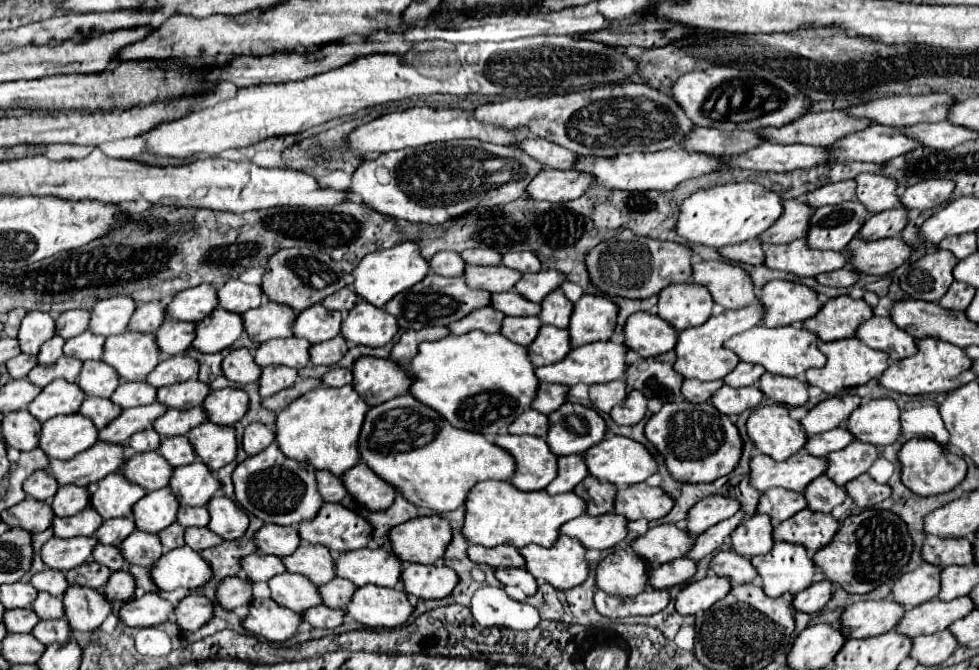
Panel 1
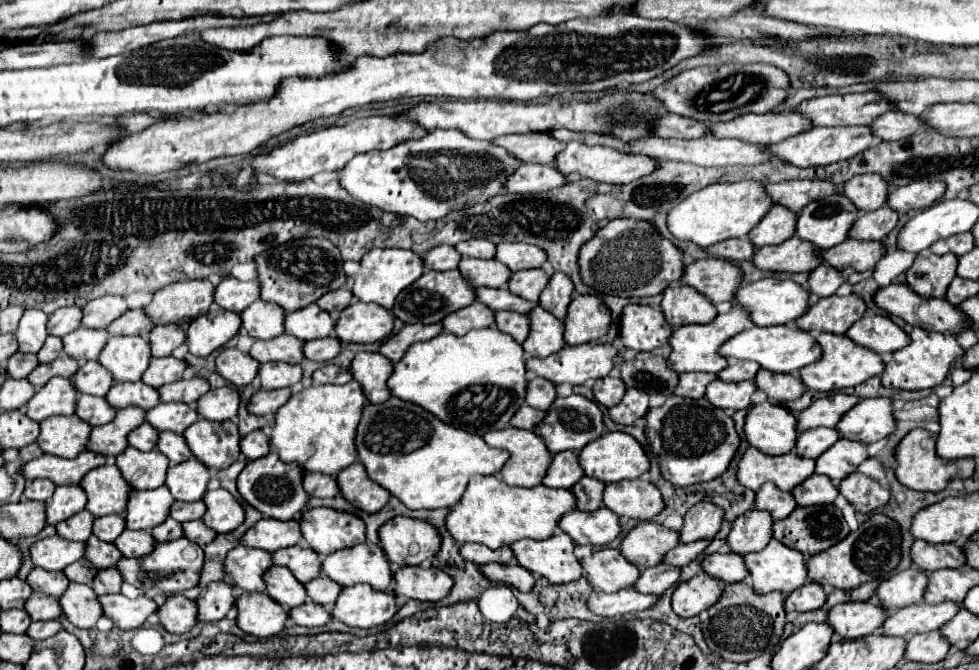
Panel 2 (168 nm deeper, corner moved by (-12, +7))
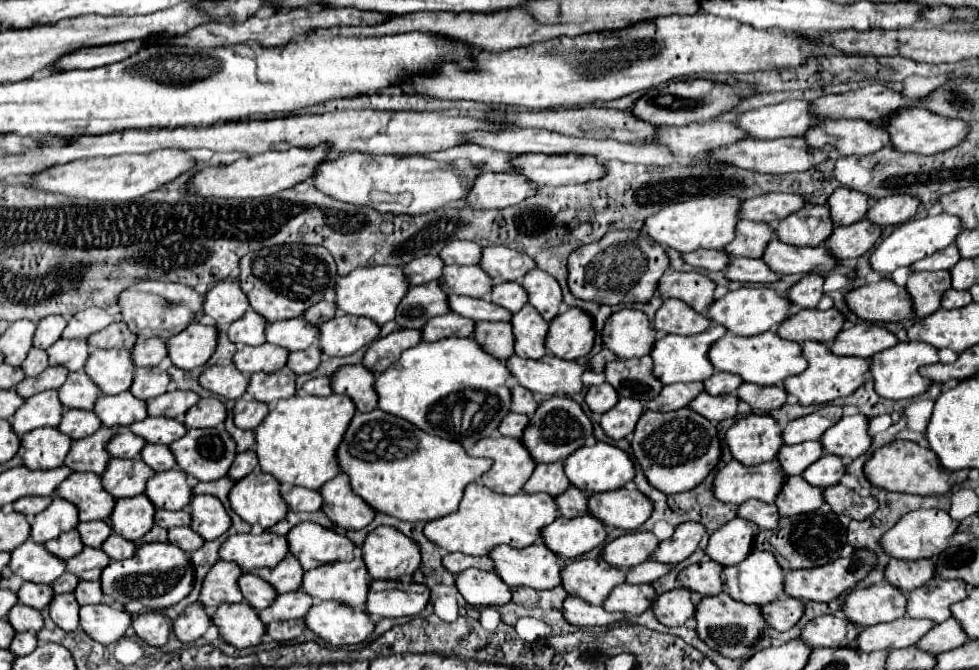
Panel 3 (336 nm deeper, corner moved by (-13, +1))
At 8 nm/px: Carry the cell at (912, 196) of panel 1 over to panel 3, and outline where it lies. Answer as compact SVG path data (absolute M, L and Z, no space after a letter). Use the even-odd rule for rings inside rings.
M892 195L874 201L866 213L866 219L878 227L888 227L888 225L906 223L908 219L914 217L916 211L918 211L918 201L914 201L914 197Z

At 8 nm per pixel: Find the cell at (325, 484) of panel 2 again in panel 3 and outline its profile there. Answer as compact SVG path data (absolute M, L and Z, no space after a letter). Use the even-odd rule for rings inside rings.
M284 489L282 499L290 511L318 511L322 507L322 497L312 489Z

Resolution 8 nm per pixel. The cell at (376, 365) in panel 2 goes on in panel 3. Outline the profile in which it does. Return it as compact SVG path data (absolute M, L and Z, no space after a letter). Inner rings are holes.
M346 365L340 367L332 377L332 391L346 395L354 401L356 411L366 413L376 409L376 395L374 395L374 375L362 365Z

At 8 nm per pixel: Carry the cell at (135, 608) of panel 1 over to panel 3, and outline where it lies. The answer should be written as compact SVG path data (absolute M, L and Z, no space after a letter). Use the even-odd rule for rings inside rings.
M84 605L80 607L80 629L94 641L102 643L102 645L110 645L116 643L124 631L130 627L132 617L124 611L124 609L112 609L110 605Z

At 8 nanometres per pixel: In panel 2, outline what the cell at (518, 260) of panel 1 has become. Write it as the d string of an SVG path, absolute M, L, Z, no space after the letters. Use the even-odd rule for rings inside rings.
M499 243L495 259L505 263L511 271L521 271L543 267L547 263L547 253L529 243Z

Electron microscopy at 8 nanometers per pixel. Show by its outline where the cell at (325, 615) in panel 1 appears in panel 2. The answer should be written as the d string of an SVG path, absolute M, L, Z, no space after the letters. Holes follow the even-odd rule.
M307 601L303 603L301 607L293 607L289 611L289 617L297 623L297 625L305 625L305 627L317 627L317 625L325 625L329 623L333 617L331 613L323 607L323 605L317 605L313 601Z

